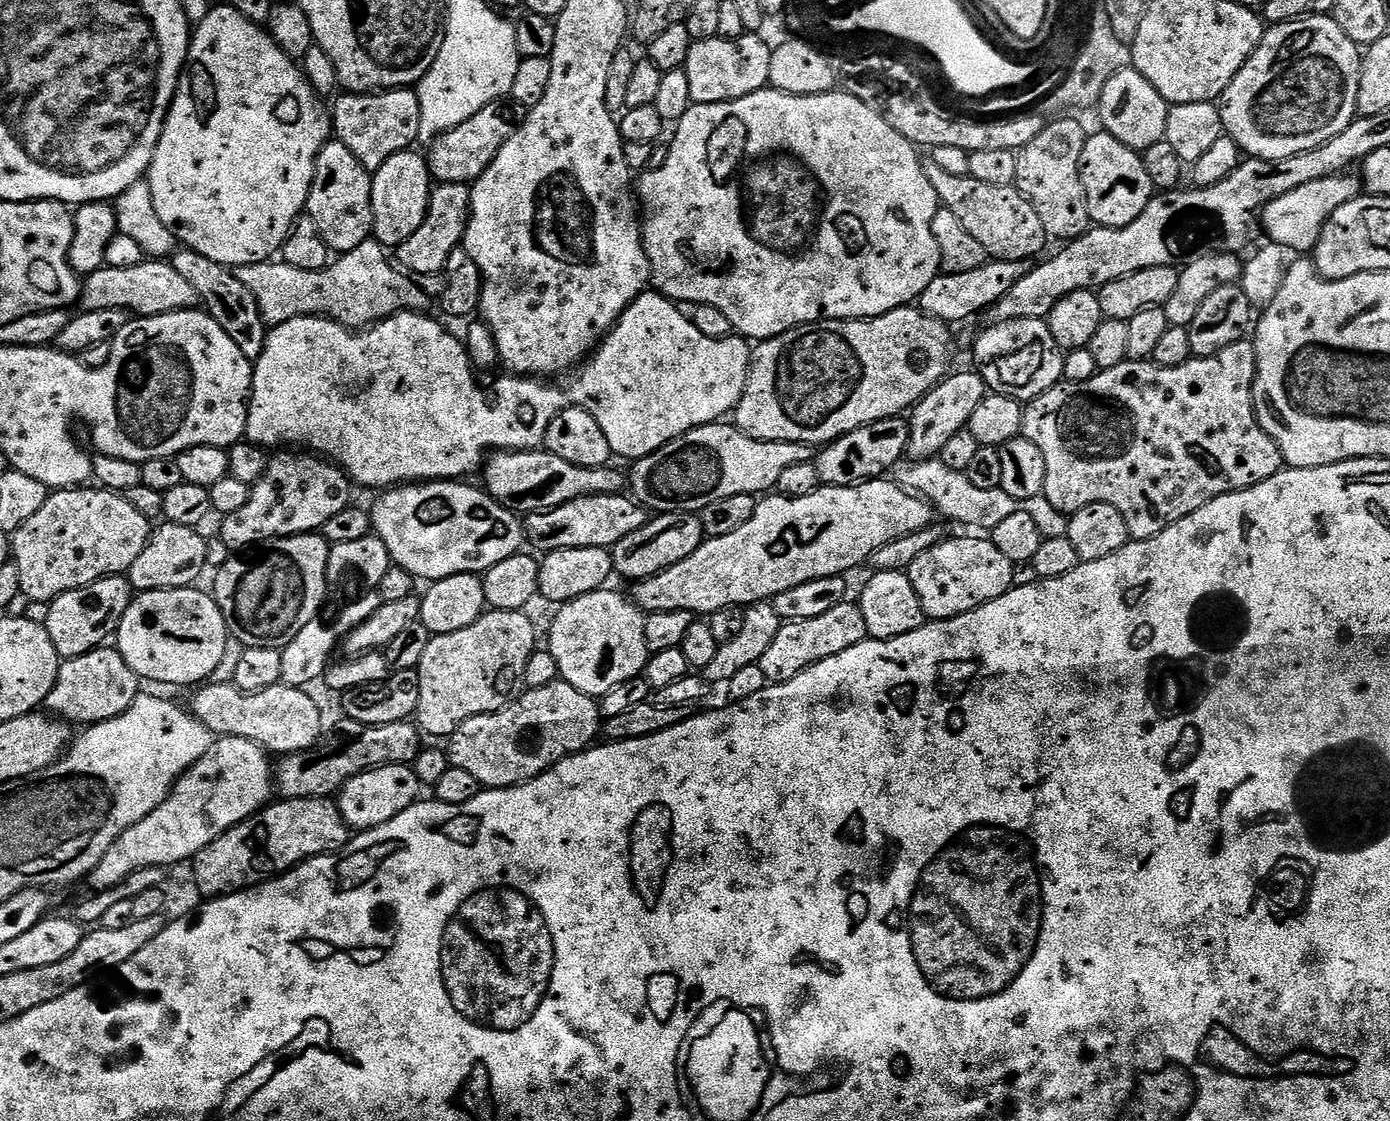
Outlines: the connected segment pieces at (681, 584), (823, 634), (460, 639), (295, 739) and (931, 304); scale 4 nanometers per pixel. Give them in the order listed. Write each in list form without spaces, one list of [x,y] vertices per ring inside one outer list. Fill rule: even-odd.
[[[888,478],[865,480],[863,484],[851,484],[849,488],[821,486],[806,498],[768,494],[757,503],[746,526],[723,538],[705,539],[690,558],[682,558],[682,562],[639,581],[635,585],[634,603],[645,613],[686,610],[711,614],[726,606],[768,602],[782,594],[782,590],[790,590],[790,586],[802,586],[802,582],[814,578],[843,576],[852,567],[871,561],[878,546],[886,546],[886,542],[894,542],[894,538],[906,538],[906,534],[933,527],[932,518],[934,509],[923,496],[913,494]]]
[[[845,602],[834,606],[834,610],[829,610],[818,618],[781,623],[778,638],[774,638],[774,643],[766,649],[766,654],[762,654],[759,664],[769,684],[785,684],[790,682],[790,678],[798,678],[802,670],[826,658],[834,658],[834,654],[842,654],[842,650],[850,650],[850,646],[858,646],[858,642],[867,639],[869,635],[866,630],[866,618],[859,603]]]
[[[488,610],[478,618],[478,622],[474,622],[474,626],[466,626],[466,630],[454,630],[454,634],[442,634],[441,636],[432,637],[430,646],[426,646],[426,650],[422,654],[422,662],[414,670],[418,674],[418,706],[416,707],[414,720],[421,733],[428,735],[429,732],[430,735],[441,736],[441,738],[452,736],[454,730],[458,730],[458,726],[462,726],[462,722],[466,722],[475,716],[502,710],[508,704],[511,704],[521,692],[525,691],[524,675],[526,674],[526,662],[530,662],[532,653],[537,651],[538,648],[538,644],[536,644],[536,628],[532,625],[532,620],[527,616],[528,614],[524,610],[518,612]]]
[[[205,682],[199,685],[193,692],[196,693],[192,696],[190,711],[198,722],[202,722],[202,726],[206,726],[212,731],[213,737],[233,736],[234,738],[246,738],[269,754],[277,752],[277,757],[280,758],[313,748],[322,739],[322,733],[320,733],[322,721],[319,707],[314,704],[313,699],[309,697],[303,688],[295,688],[281,682],[270,686],[266,690],[244,692],[237,684],[213,684]]]
[[[993,260],[978,266],[978,270],[969,270],[966,274],[941,274],[922,290],[918,307],[927,316],[943,320],[949,326],[960,324],[979,312],[987,313],[1007,292],[1027,274],[1030,264],[1027,260]]]

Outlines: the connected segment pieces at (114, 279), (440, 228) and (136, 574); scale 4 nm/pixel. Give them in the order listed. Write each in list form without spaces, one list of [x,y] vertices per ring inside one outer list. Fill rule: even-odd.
[[[146,258],[138,266],[114,266],[94,270],[82,284],[82,308],[90,310],[122,310],[133,317],[161,316],[186,312],[200,304],[198,290],[174,270],[167,259]],[[84,304],[84,305],[83,305]]]
[[[437,183],[432,189],[432,200],[428,203],[428,213],[422,226],[418,226],[418,230],[414,230],[414,234],[410,234],[410,238],[406,238],[406,242],[402,242],[399,248],[395,249],[395,263],[405,273],[416,278],[439,277],[444,271],[450,254],[455,248],[463,245],[471,213],[472,190],[469,185]]]
[[[167,522],[153,527],[152,536],[146,542],[146,550],[138,554],[134,566],[130,566],[126,573],[133,593],[193,587],[197,583],[196,579],[208,568],[206,562],[208,540],[200,537],[200,534],[197,529],[190,526],[178,526]]]

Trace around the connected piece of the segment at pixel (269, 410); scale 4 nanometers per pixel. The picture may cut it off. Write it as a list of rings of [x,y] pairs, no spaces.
[[[649,290],[645,292],[644,295],[638,297],[637,300],[633,302],[631,306],[622,313],[622,315],[620,315],[619,320],[616,321],[616,325],[612,328],[611,332],[609,332],[608,335],[600,341],[595,351],[589,355],[588,359],[585,360],[583,364],[579,365],[579,367],[575,369],[574,374],[567,377],[567,380],[569,379],[568,384],[560,385],[560,382],[549,382],[544,378],[529,378],[527,376],[517,376],[515,374],[503,374],[504,376],[498,377],[497,380],[494,381],[488,389],[480,388],[479,382],[476,381],[476,375],[478,375],[478,372],[474,367],[471,358],[468,356],[468,349],[465,348],[465,341],[461,339],[459,335],[456,337],[454,333],[447,332],[447,330],[444,329],[443,326],[440,325],[434,317],[432,317],[432,314],[425,314],[423,312],[399,312],[399,314],[396,316],[386,318],[385,320],[379,321],[363,330],[353,330],[347,328],[346,326],[339,324],[339,322],[336,320],[328,320],[324,316],[299,316],[290,322],[282,322],[281,324],[275,325],[275,327],[269,331],[268,337],[266,338],[266,346],[262,350],[262,354],[259,356],[259,358],[254,362],[254,367],[252,370],[252,396],[250,399],[248,399],[248,431],[246,436],[247,439],[251,441],[251,443],[258,444],[265,450],[276,450],[281,446],[299,446],[301,449],[311,450],[313,453],[319,454],[321,457],[327,458],[329,461],[335,462],[337,465],[339,465],[339,467],[343,468],[344,471],[348,473],[349,477],[351,477],[351,479],[355,481],[357,485],[359,485],[359,487],[361,484],[361,486],[364,488],[380,488],[379,490],[387,490],[393,486],[410,484],[413,482],[431,482],[434,480],[459,481],[461,478],[468,478],[468,475],[470,475],[476,467],[477,471],[477,469],[479,469],[481,465],[485,463],[486,457],[493,450],[498,452],[526,452],[530,448],[541,447],[544,442],[544,435],[546,434],[546,430],[550,426],[552,419],[554,419],[558,413],[560,413],[562,410],[566,410],[567,408],[581,408],[582,410],[586,410],[590,413],[590,415],[594,418],[594,422],[598,422],[598,426],[602,426],[602,434],[606,434],[606,442],[610,442],[613,457],[619,458],[619,456],[625,456],[625,458],[628,459],[628,462],[635,462],[641,460],[642,458],[646,458],[650,454],[654,454],[654,450],[658,450],[662,446],[666,446],[666,442],[670,442],[674,438],[678,438],[690,430],[701,428],[707,424],[715,424],[717,422],[723,421],[725,417],[727,417],[724,416],[727,414],[727,412],[728,415],[735,413],[738,402],[746,390],[748,364],[750,361],[752,361],[752,348],[750,347],[749,341],[739,334],[733,334],[731,336],[727,336],[726,338],[722,338],[721,340],[711,340],[710,338],[706,338],[706,334],[702,334],[702,330],[698,330],[698,326],[694,326],[691,319],[689,319],[685,313],[683,316],[683,314],[680,313],[676,308],[679,307],[677,307],[673,301],[669,300],[667,296],[661,296],[655,291]]]

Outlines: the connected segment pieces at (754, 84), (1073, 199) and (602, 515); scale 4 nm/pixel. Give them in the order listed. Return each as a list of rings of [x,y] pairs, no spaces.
[[[745,34],[736,40],[717,38],[695,41],[683,67],[690,78],[690,98],[693,104],[721,104],[769,87],[772,48],[764,45],[760,38],[756,34]]]
[[[1056,118],[1045,123],[1042,134],[1034,138],[1025,148],[1016,153],[1018,174],[1014,187],[1038,210],[1042,226],[1046,226],[1053,241],[1067,242],[1084,235],[1092,224],[1086,202],[1086,190],[1080,177],[1082,150],[1086,146],[1089,133],[1076,118]]]
[[[594,494],[574,498],[574,502],[566,502],[566,506],[558,506],[549,512],[529,512],[523,517],[522,523],[527,543],[541,548],[541,553],[547,554],[554,550],[586,546],[610,550],[622,542],[626,534],[634,534],[634,530],[648,523],[649,519],[649,509],[643,504],[637,504],[631,495]]]

